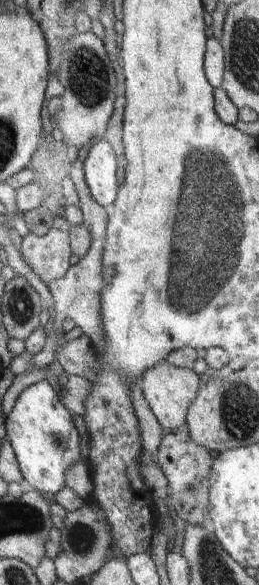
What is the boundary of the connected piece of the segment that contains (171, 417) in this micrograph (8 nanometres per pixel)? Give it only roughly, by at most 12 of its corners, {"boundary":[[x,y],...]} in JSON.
{"boundary":[[163,360],[140,388],[163,429],[186,428],[199,375]]}

